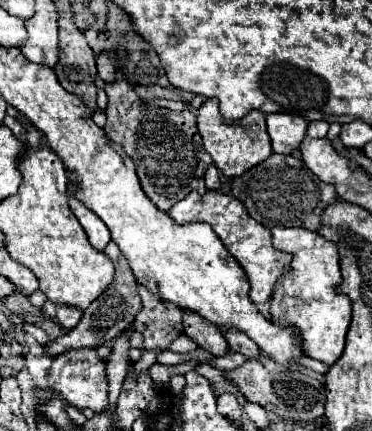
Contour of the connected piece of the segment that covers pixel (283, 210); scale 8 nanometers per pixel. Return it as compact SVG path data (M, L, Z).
M271 154L265 162L253 166L243 176L237 176L231 184L231 194L241 200L257 222L265 228L297 226L311 232L321 228L321 212L337 200L333 186L321 182L305 164L295 156Z

